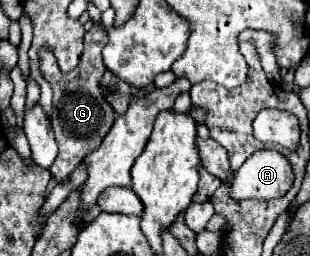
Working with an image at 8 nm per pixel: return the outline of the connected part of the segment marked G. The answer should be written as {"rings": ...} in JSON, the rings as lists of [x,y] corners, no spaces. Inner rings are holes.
{"rings":[[[100,22],[94,24],[92,30],[84,34],[84,52],[82,52],[80,64],[66,74],[60,72],[56,58],[50,56],[48,50],[40,52],[42,74],[54,90],[50,124],[56,134],[60,152],[54,164],[50,166],[50,174],[56,182],[62,182],[64,178],[68,178],[68,174],[72,174],[72,170],[82,162],[84,154],[90,154],[100,146],[100,142],[104,140],[104,136],[108,134],[108,130],[116,120],[116,112],[112,110],[112,106],[108,106],[108,100],[104,98],[104,92],[100,88],[100,80],[106,72],[106,66],[102,62],[102,48],[106,46],[106,42],[108,42],[108,28],[104,28]]]}

